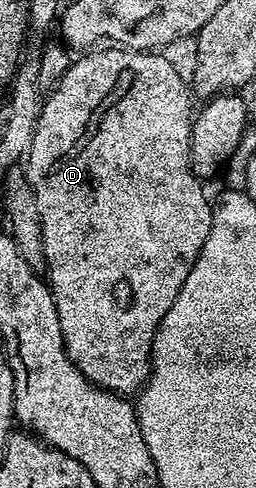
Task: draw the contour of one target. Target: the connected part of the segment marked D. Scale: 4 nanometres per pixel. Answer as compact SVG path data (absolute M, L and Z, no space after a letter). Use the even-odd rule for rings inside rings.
M108 45L73 58L60 84L41 102L34 137L26 152L26 174L34 189L34 197L38 197L38 213L42 213L46 279L52 288L52 296L58 309L64 347L68 350L70 361L74 361L76 368L93 385L125 397L131 396L131 391L139 392L148 382L148 375L152 372L152 346L158 325L162 317L166 317L170 305L174 305L182 285L186 285L186 277L190 277L190 269L194 269L194 261L198 261L198 253L202 253L206 245L206 237L212 224L213 204L210 199L208 203L208 195L204 192L205 184L192 172L190 161L194 95L185 76L183 79L179 69L164 55L167 54L129 51Z

